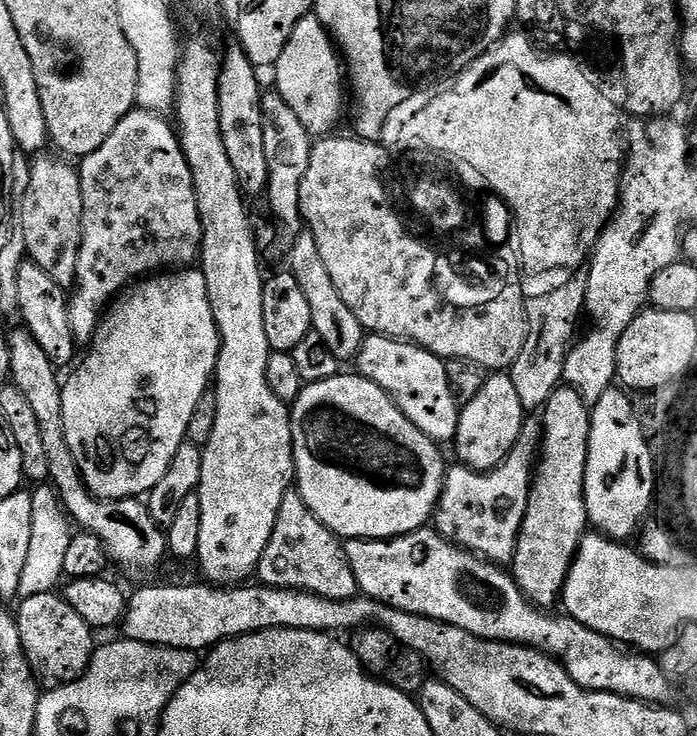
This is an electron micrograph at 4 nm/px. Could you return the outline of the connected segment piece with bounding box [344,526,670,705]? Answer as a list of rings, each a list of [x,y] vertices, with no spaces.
[[[425,526],[405,536],[395,536],[393,540],[349,540],[344,544],[344,553],[350,562],[350,570],[354,570],[357,589],[380,604],[388,604],[392,608],[431,620],[441,620],[483,640],[526,644],[529,648],[547,652],[563,664],[570,678],[574,678],[580,688],[589,688],[591,692],[613,692],[619,696],[629,696],[631,700],[642,700],[646,704],[663,705],[667,701],[664,699],[668,696],[670,677],[651,655],[621,646],[567,614],[551,616],[551,611],[537,608],[531,600],[525,598],[511,571],[474,552],[467,552],[431,527]]]

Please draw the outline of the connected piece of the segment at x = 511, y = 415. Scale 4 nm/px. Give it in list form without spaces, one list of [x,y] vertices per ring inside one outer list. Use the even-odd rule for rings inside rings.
[[[489,375],[486,386],[482,386],[482,394],[460,409],[460,421],[454,447],[461,465],[473,468],[475,472],[489,472],[501,464],[510,454],[510,450],[518,442],[518,434],[524,429],[526,413],[522,402],[518,402],[518,394],[514,390],[511,375]]]

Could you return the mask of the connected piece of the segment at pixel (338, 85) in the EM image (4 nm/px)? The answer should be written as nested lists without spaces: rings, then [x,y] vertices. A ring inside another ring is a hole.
[[[309,14],[304,16],[294,26],[294,34],[286,42],[286,50],[276,60],[274,65],[276,71],[275,91],[279,92],[280,97],[298,114],[298,122],[306,126],[309,136],[313,138],[323,138],[337,131],[336,123],[340,120],[340,115],[344,112],[344,92],[346,96],[346,72],[342,67],[342,56],[338,51],[337,45],[331,36],[324,29],[324,23],[316,15]]]

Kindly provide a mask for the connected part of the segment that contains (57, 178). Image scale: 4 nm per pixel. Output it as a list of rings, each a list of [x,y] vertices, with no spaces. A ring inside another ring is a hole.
[[[49,154],[35,157],[32,169],[28,172],[28,189],[24,192],[24,201],[18,204],[18,236],[24,239],[24,248],[28,251],[27,259],[31,263],[42,266],[58,286],[71,289],[78,274],[80,251],[82,250],[82,190],[80,189],[80,173],[72,168],[67,159],[55,160]]]

